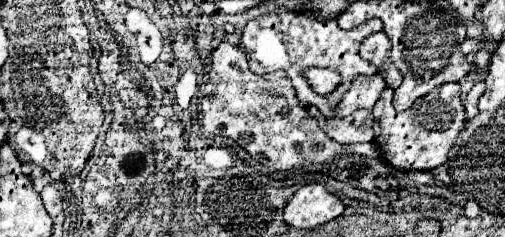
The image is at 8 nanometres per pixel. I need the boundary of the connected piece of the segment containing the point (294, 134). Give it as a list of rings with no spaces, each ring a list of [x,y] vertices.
[[[221,42],[211,54],[207,82],[201,86],[201,110],[201,126],[207,134],[231,138],[271,172],[293,172],[323,162],[331,164],[339,156],[379,156],[379,148],[373,142],[337,144],[331,140],[319,128],[317,120],[299,106],[285,72],[269,76],[253,74],[243,50],[229,42]]]

